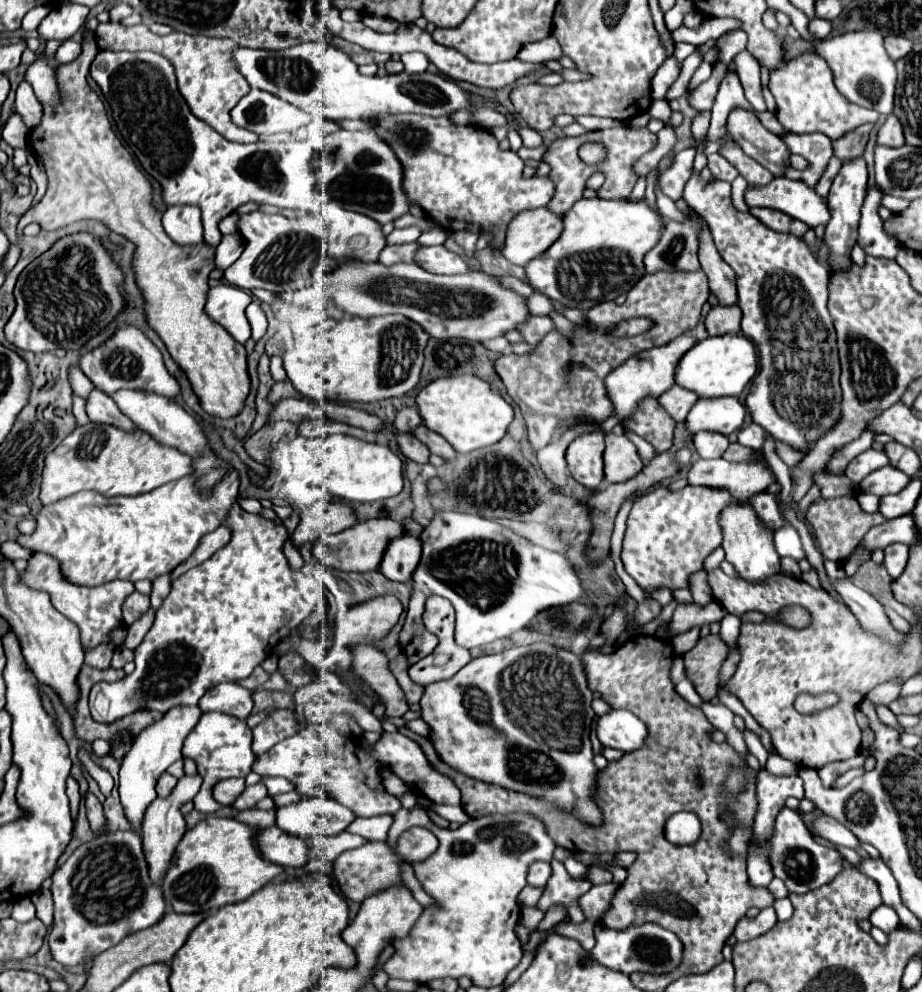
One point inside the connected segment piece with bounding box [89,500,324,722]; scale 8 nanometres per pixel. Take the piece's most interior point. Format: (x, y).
(222, 618)

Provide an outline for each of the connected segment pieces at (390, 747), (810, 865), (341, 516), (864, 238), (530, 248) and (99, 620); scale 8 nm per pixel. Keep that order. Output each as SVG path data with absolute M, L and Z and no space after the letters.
M307 724L305 730L297 732L293 738L287 738L285 742L273 746L269 754L257 756L253 764L253 770L259 776L283 776L295 784L295 790L303 798L327 794L329 798L347 806L357 816L395 814L401 808L399 798L389 794L383 786L383 768L403 778L415 794L423 794L435 804L461 804L461 792L453 784L453 780L437 774L427 764L423 750L399 732L383 732L381 740L377 740L375 744L367 744L365 738L347 738L329 724Z
M787 806L781 810L781 814L777 814L773 834L767 838L767 844L769 844L769 862L773 864L773 874L783 882L787 882L789 892L803 894L803 892L815 890L831 882L841 870L839 852L817 844L811 838L811 832L807 830L807 826L803 824L801 816L789 810Z
M341 502L329 504L327 508L303 508L299 526L291 534L291 542L297 550L301 550L303 544L315 542L321 536L343 532L353 524L355 524L353 510Z
M869 188L865 204L861 208L861 224L859 224L859 238L857 244L865 250L867 256L877 258L895 258L899 252L899 244L889 238L883 230L883 220L877 214L877 208L881 206L881 190Z
M547 208L519 212L513 222L509 222L505 244L499 252L507 262L525 266L529 260L545 252L559 238L561 230L561 218Z
M33 554L27 560L27 568L25 572L19 574L19 580L33 588L33 590L41 590L47 592L51 596L53 606L71 622L75 622L81 630L81 644L83 648L89 652L101 644L109 644L111 642L111 632L117 628L123 628L123 602L127 596L131 596L135 592L133 582L109 582L109 586L95 586L95 588L87 588L87 586L73 586L69 582L65 582L65 578L61 578L61 570L57 566L55 558L49 558L47 554Z

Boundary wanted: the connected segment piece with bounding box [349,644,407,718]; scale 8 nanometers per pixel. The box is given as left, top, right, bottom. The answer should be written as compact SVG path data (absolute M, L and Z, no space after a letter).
M357 644L351 650L353 672L363 678L387 706L387 716L401 718L405 714L405 694L389 670L389 660L385 652L373 644Z

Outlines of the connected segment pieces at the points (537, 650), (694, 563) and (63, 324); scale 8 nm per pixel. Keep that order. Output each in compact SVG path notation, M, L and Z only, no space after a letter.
M537 642L473 658L453 678L429 684L419 704L421 718L429 726L429 740L447 766L461 774L469 774L469 778L545 800L555 810L571 812L589 826L601 826L603 812L595 800L599 770L593 764L589 740L591 722L595 718L591 700L593 694L587 688L581 660L571 652Z
M655 486L653 490L639 496L627 518L627 532L623 538L621 562L627 574L647 592L667 586L667 588L687 588L689 574L703 568L703 560L721 546L723 530L719 518L723 510L731 504L741 504L727 488L709 488L709 486L685 486L681 490L669 490L669 486Z
M75 232L59 238L47 252L35 258L17 278L17 308L5 326L7 342L11 342L15 348L29 352L51 352L57 348L63 348L67 352L83 350L93 336L105 330L127 308L123 278L125 274L119 264L111 258L111 254L91 232Z

